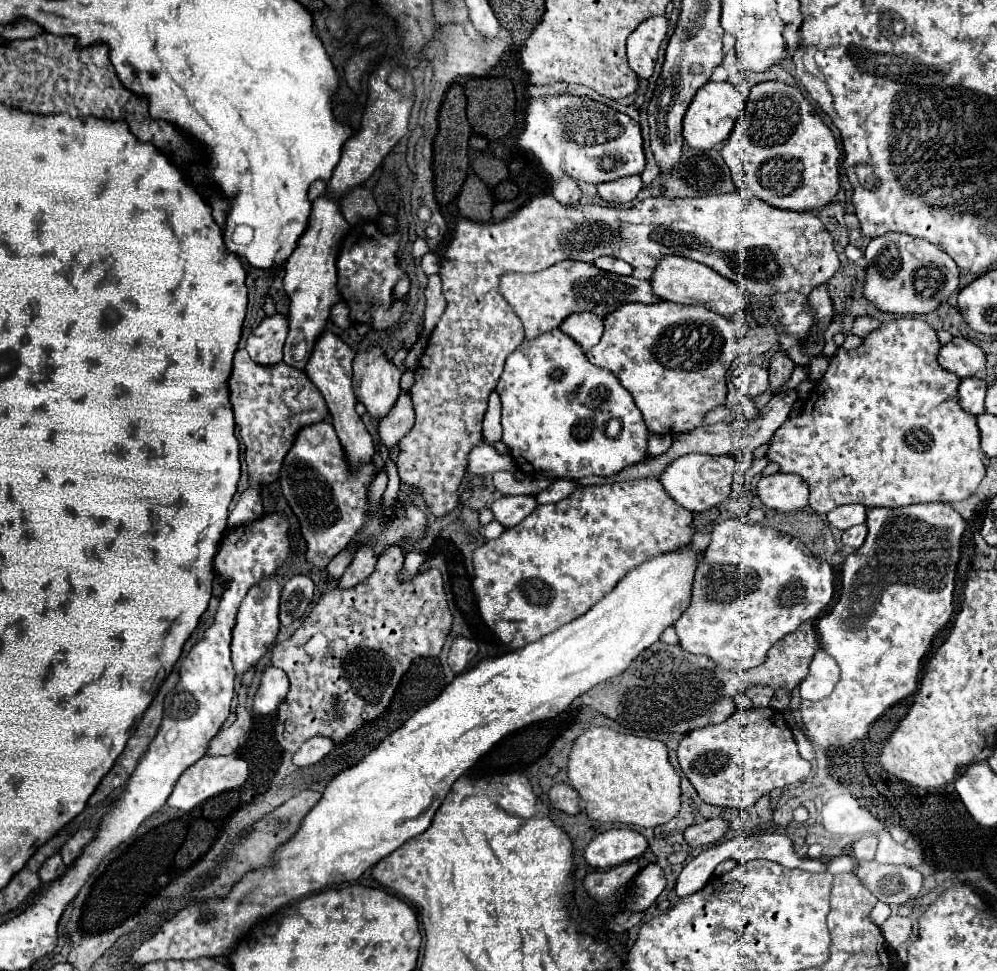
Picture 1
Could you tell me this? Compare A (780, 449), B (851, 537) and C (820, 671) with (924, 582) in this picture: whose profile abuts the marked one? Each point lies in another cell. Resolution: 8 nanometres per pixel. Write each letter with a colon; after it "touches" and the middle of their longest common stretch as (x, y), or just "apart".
A: touches (905, 505)
B: touches (865, 537)
C: touches (833, 687)

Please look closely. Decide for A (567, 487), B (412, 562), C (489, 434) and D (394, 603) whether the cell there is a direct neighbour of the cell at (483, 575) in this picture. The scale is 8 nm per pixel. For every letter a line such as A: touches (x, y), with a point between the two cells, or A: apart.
A: touches (559, 500)
B: apart
C: apart
D: apart

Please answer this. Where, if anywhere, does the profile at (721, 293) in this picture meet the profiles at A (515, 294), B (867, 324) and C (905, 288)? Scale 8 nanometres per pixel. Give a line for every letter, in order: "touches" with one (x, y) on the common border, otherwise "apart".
A: touches (654, 292)
B: apart
C: apart

